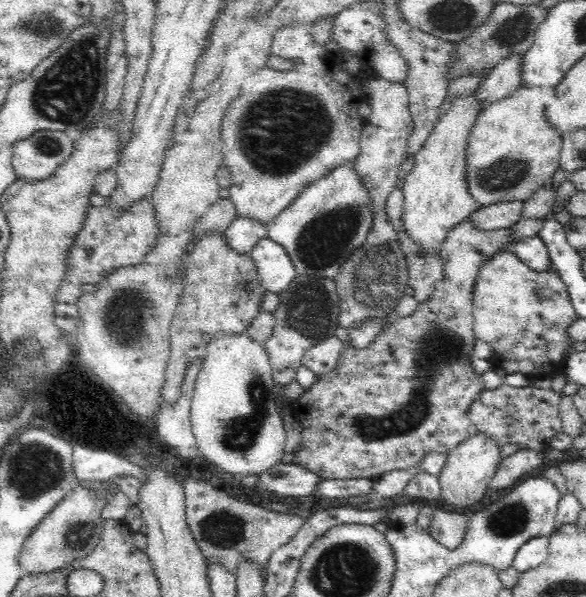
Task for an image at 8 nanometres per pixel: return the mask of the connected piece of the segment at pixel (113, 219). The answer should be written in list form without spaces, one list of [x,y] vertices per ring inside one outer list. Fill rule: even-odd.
[[[148,197],[132,202],[131,205],[118,209],[105,201],[102,206],[89,205],[83,227],[75,233],[75,239],[65,258],[65,277],[61,279],[54,302],[76,305],[82,296],[81,285],[97,284],[112,270],[125,266],[142,264],[152,247],[155,247],[159,235],[158,221],[154,217],[154,207]]]

